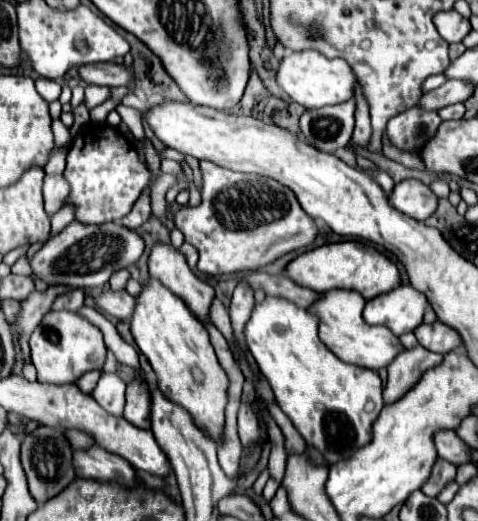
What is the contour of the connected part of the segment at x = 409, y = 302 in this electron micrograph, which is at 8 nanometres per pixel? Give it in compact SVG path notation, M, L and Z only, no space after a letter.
M402 284L396 290L380 294L378 298L366 302L364 320L368 324L384 324L396 336L402 336L422 324L426 306L428 300L422 292L414 290L408 284Z

